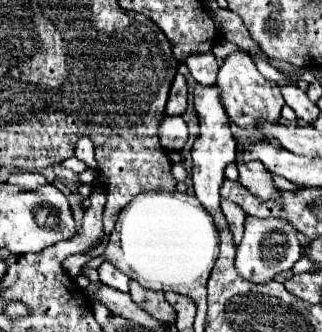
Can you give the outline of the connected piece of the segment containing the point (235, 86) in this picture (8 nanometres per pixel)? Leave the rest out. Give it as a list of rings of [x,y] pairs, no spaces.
[[[237,51],[225,59],[225,63],[219,69],[217,75],[217,87],[221,89],[221,105],[225,107],[227,115],[231,117],[233,123],[245,129],[253,129],[253,119],[257,115],[265,115],[267,119],[277,119],[281,115],[281,107],[285,105],[281,89],[277,83],[267,81],[255,67],[253,59],[245,51]]]

